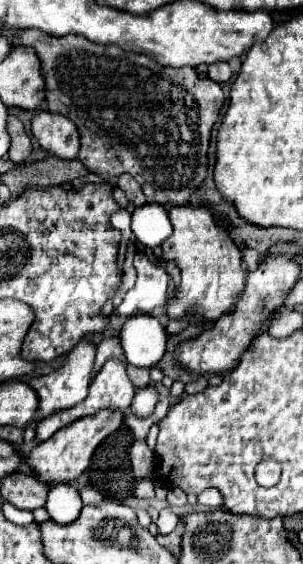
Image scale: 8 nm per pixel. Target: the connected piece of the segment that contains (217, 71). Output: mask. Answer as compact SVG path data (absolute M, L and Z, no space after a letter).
M217 61L217 63L211 63L209 65L209 79L217 81L217 83L229 81L231 75L233 75L233 71L231 71L229 63L225 63L225 61Z

